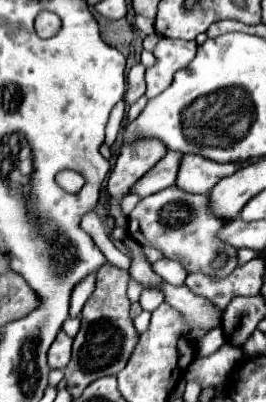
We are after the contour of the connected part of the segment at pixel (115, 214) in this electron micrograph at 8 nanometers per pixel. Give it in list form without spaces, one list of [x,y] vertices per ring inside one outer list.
[[[140,141],[138,145],[124,145],[116,159],[114,169],[108,177],[108,193],[110,193],[110,215],[116,227],[126,227],[128,217],[120,209],[122,197],[128,195],[130,187],[148,173],[164,155],[166,145],[162,141]]]

